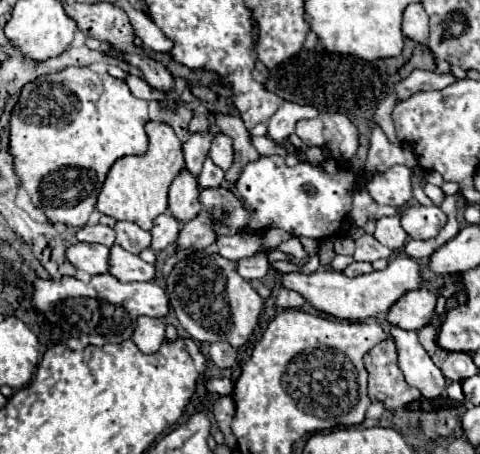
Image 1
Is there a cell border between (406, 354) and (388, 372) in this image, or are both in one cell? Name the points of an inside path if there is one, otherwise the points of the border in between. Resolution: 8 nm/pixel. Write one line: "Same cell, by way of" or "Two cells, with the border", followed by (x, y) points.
Two cells, with the border (391, 337), (397, 349), (398, 367), (401, 369), (407, 384), (421, 391), (423, 400)

